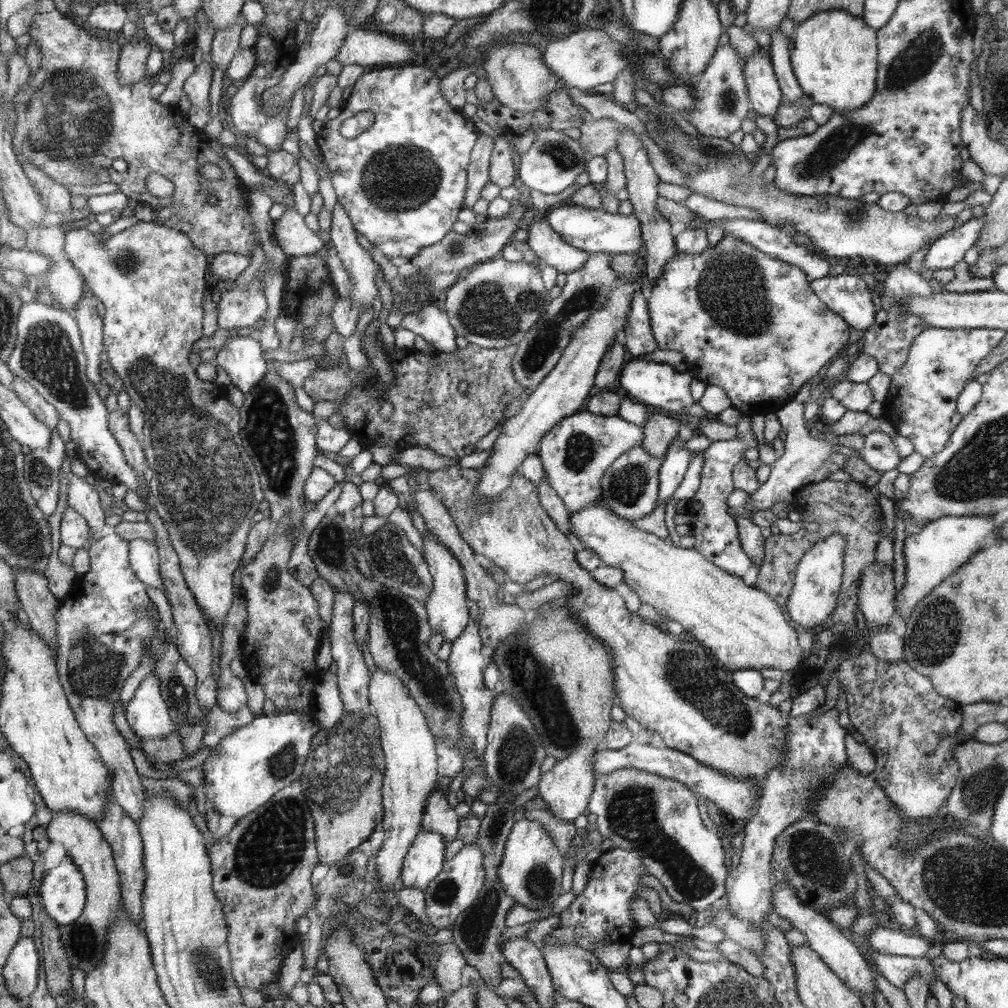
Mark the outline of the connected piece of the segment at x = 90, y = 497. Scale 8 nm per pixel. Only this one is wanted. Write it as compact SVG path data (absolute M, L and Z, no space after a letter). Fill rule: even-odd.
M70 471L68 478L68 504L70 508L83 515L92 527L93 540L101 537L102 528L106 524L106 516L100 505L100 494L94 489L90 478L78 477Z

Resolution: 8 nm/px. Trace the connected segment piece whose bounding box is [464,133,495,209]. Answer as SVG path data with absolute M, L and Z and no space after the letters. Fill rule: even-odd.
M488 133L479 134L474 145L468 168L468 192L465 194L465 207L472 209L481 198L481 190L489 181L489 164L495 141Z

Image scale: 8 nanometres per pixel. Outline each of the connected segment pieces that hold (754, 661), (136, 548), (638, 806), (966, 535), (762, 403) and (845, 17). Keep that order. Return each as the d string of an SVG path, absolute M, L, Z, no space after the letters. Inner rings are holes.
M596 502L579 511L569 512L570 530L584 549L593 550L599 559L624 573L624 583L638 595L642 604L650 604L657 612L665 614L684 628L685 637L700 643L710 650L730 670L758 670L766 667L796 671L803 667L802 647L798 643L798 632L790 626L782 612L782 605L770 598L766 591L748 585L736 575L722 570L697 550L672 545L659 536L636 528L632 521L618 516L612 509Z
M136 539L130 541L129 562L136 576L146 587L162 589L162 577L159 571L159 554L152 541Z
M619 769L608 775L597 776L588 810L596 814L598 833L604 839L611 840L614 847L636 851L648 867L648 873L662 882L664 890L674 901L702 912L727 892L724 890L724 880L729 874L724 866L722 840L702 824L698 802L686 784L644 770Z
M943 516L930 521L921 528L913 530L912 535L904 540L904 564L906 580L895 596L896 611L904 618L905 612L923 599L932 589L946 581L962 564L968 562L977 551L991 541L1002 539L998 536L999 527L994 524L994 516L987 517Z
M724 235L718 244L709 246L700 254L677 251L676 256L665 266L662 274L651 284L652 288L650 288L650 319L652 320L653 334L657 338L659 348L662 350L678 350L684 357L683 361L687 366L697 372L697 377L704 382L704 387L719 386L722 388L730 398L732 407L737 408L742 414L752 417L755 414L766 416L770 412L776 413L778 408L792 402L795 399L796 392L800 390L800 386L806 380L812 379L812 376L816 376L816 372L820 372L820 368L824 364L828 364L830 358L834 358L846 346L846 342L850 340L849 324L836 312L830 310L818 298L817 294L814 294L812 288L808 286L806 275L801 267L776 259L734 235Z
M830 9L813 14L805 21L795 23L789 37L791 65L803 94L810 96L815 104L831 106L836 113L850 113L872 100L877 92L876 78L876 29L864 18L842 9Z

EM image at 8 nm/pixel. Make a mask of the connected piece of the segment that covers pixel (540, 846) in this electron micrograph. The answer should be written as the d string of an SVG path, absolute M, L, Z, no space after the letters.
M524 818L513 826L509 840L506 842L503 864L497 874L500 875L501 883L516 904L526 906L532 911L546 911L548 906L560 896L564 860L560 848L556 846L542 823Z

